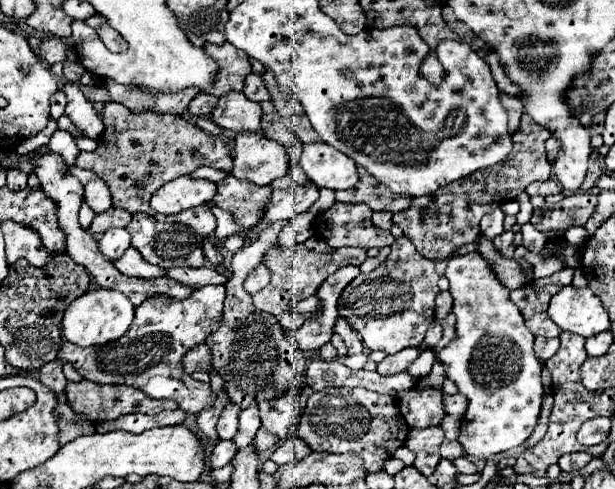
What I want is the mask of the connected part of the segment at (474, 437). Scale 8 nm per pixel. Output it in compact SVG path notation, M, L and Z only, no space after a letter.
M478 251L450 257L444 271L454 297L456 339L438 353L462 395L468 397L468 411L462 421L458 441L468 455L486 459L522 445L540 415L542 383L540 363L532 351L534 335L526 329L516 303L510 301L510 289L496 277L494 267Z

